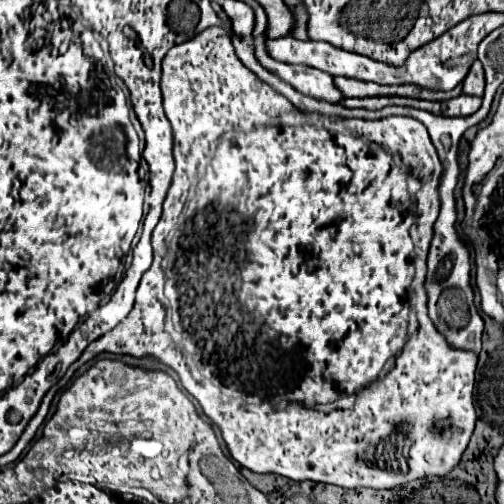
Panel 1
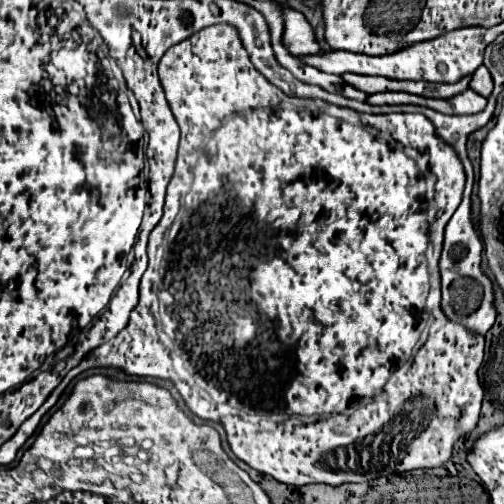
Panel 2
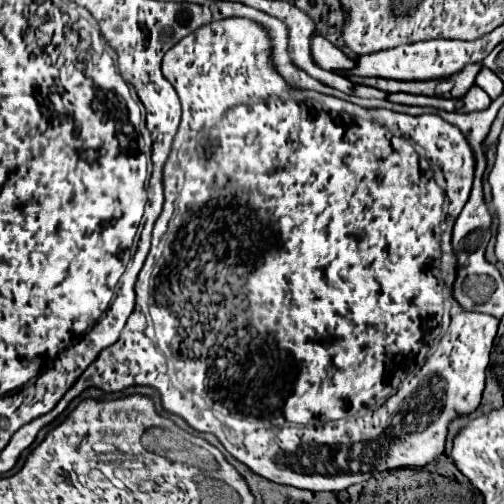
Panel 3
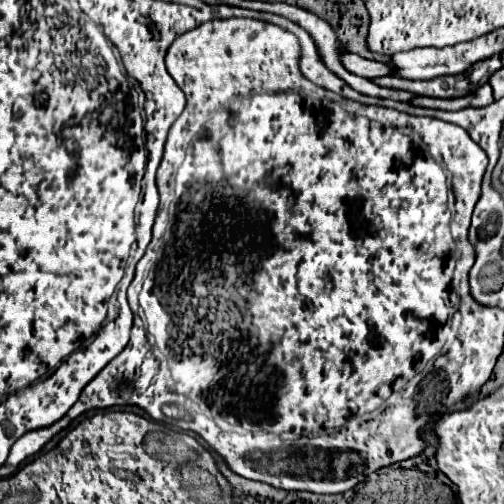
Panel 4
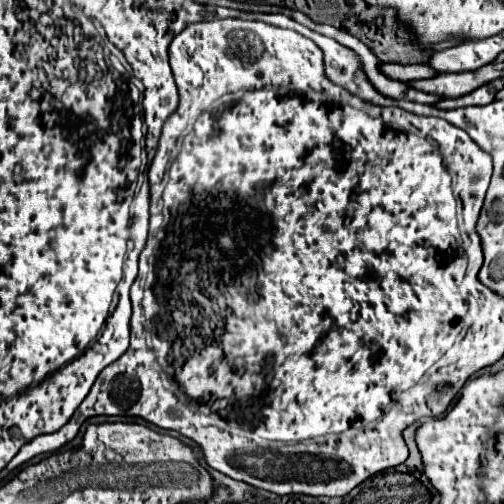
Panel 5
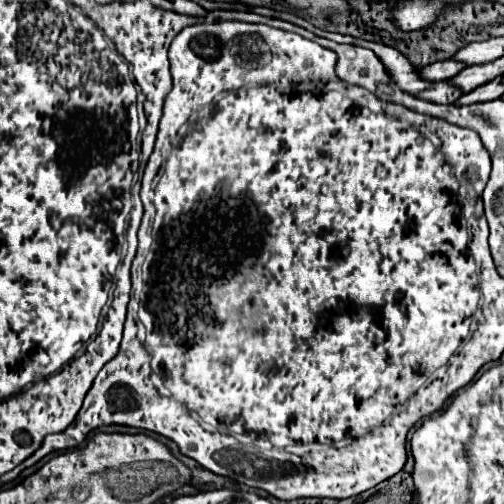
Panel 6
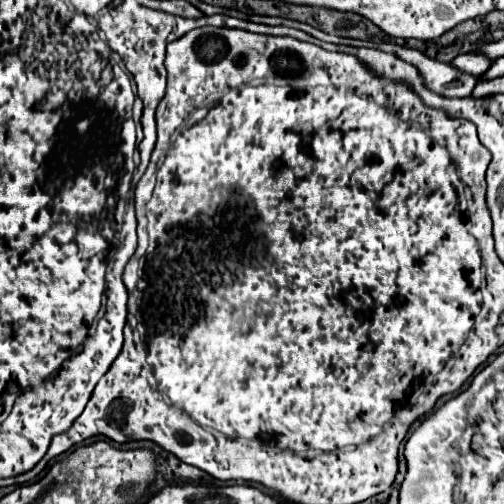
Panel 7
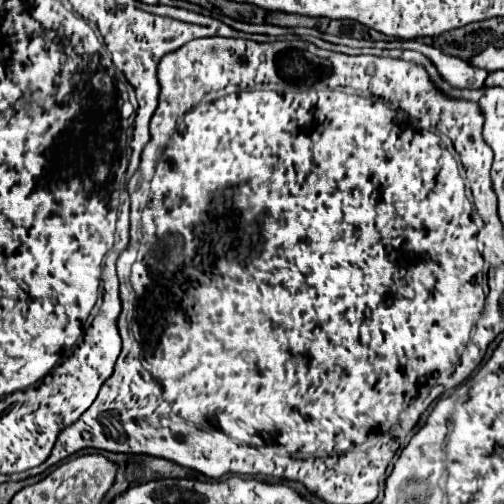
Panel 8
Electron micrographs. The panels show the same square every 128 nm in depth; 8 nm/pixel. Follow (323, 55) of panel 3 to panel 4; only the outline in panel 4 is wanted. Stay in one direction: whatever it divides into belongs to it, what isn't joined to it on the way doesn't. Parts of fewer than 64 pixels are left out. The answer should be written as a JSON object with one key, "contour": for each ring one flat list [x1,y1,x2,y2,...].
{"contour":[[344,52,344,56,340,56,340,60,344,60,344,68,348,68,348,72,352,72,356,76,364,76,364,78,380,78,380,76,388,76,388,72,392,72,390,64,366,60,366,58,360,58,350,52]]}

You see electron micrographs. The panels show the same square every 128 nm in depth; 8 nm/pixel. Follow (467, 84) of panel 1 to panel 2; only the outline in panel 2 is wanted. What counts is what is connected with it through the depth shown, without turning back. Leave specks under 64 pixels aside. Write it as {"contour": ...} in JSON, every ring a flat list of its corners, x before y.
{"contour":[[480,66,474,74,472,74,472,80,470,80,470,88,474,92,480,92,480,96,488,98,490,92,492,92,492,76,488,76,488,68,486,66]]}

